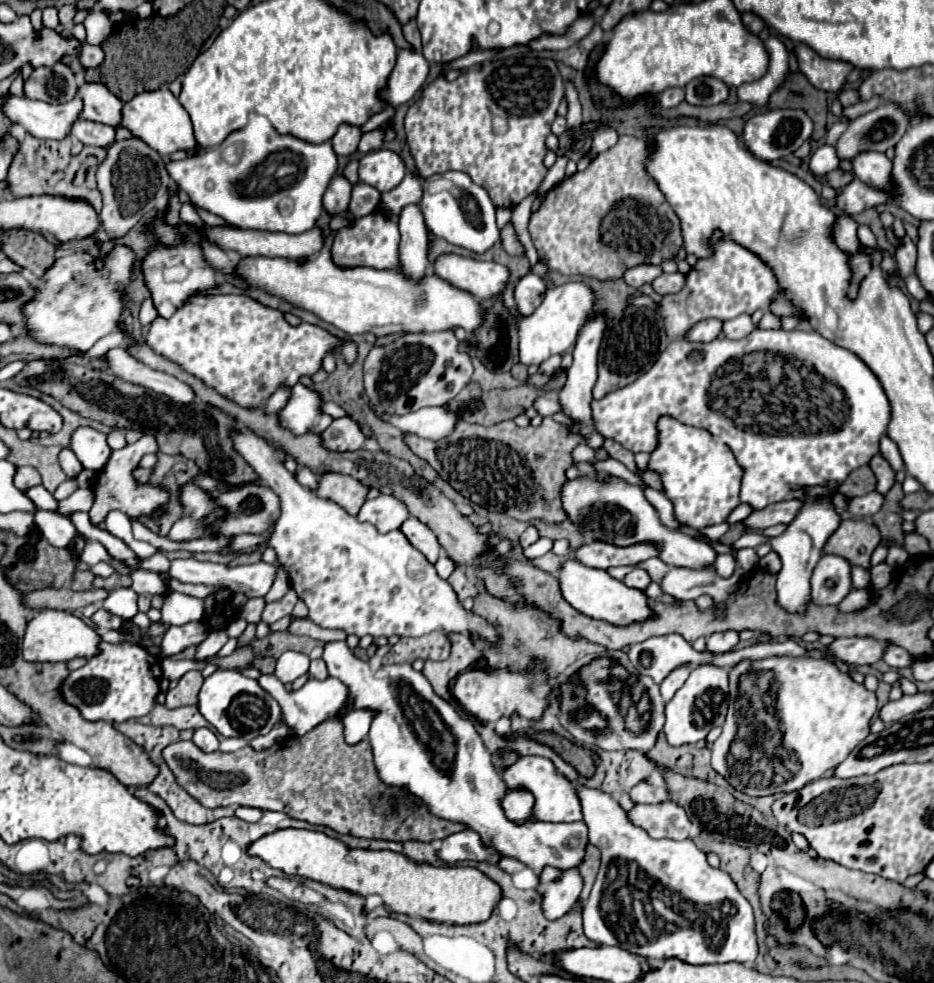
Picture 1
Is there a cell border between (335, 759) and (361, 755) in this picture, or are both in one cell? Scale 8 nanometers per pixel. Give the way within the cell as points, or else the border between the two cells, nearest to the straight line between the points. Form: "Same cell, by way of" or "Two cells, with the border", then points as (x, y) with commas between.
Same cell, by way of (351, 765)

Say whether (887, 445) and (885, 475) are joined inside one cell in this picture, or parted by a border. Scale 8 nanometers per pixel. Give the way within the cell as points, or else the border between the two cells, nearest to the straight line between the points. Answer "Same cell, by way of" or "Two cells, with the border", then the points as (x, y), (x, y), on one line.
Two cells, with the border (880, 454), (889, 462), (889, 465), (893, 468), (893, 471), (896, 472)

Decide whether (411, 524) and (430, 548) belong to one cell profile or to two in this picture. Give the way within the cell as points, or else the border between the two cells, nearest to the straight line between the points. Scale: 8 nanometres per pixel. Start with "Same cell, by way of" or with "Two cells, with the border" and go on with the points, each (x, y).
Same cell, by way of (425, 535)

